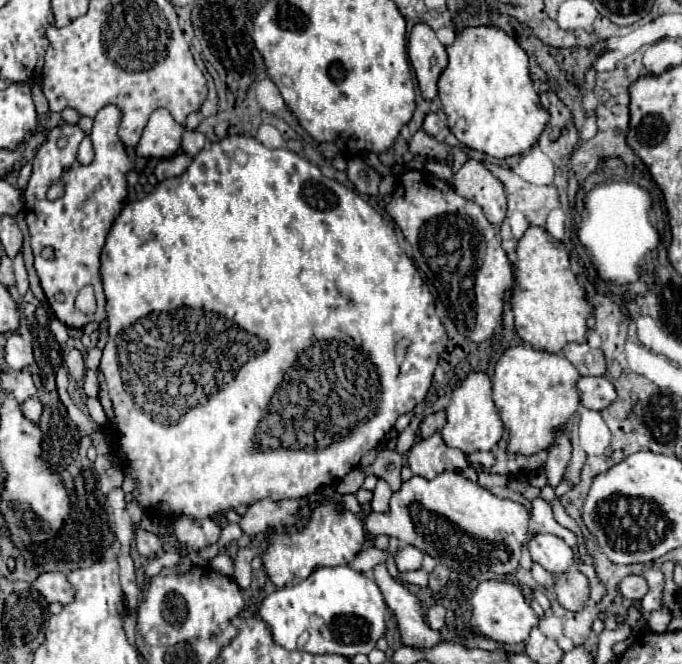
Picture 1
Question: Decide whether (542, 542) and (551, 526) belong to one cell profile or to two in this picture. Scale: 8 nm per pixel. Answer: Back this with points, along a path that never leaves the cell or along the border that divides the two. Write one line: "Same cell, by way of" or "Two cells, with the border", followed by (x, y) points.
Two cells, with the border (537, 531), (552, 533), (563, 539), (569, 547), (575, 550)

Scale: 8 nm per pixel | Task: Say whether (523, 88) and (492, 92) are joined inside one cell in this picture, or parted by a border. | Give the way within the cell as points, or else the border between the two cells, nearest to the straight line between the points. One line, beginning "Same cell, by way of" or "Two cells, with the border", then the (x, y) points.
Same cell, by way of (511, 97)

